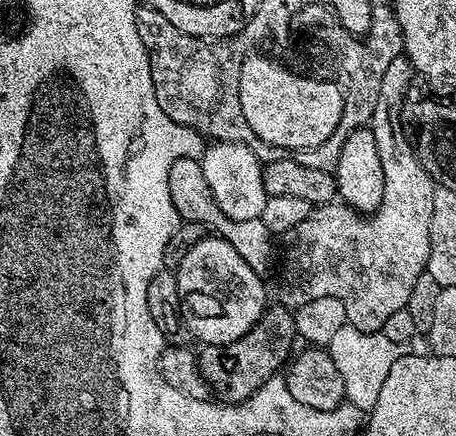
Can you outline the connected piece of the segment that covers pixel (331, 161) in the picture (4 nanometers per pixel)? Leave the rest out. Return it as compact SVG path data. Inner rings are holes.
M376 23L376 26L372 27L367 45L358 47L356 56L350 56L341 63L345 76L341 86L343 113L337 126L338 131L323 145L319 145L311 151L296 152L295 157L299 161L299 165L323 171L333 171L336 168L343 141L347 141L347 137L351 137L351 133L355 133L355 129L368 127L372 124L375 105L379 101L379 85L383 82L383 72L387 69L387 65L391 65L391 61L395 61L395 57L402 54L399 25L397 23Z

